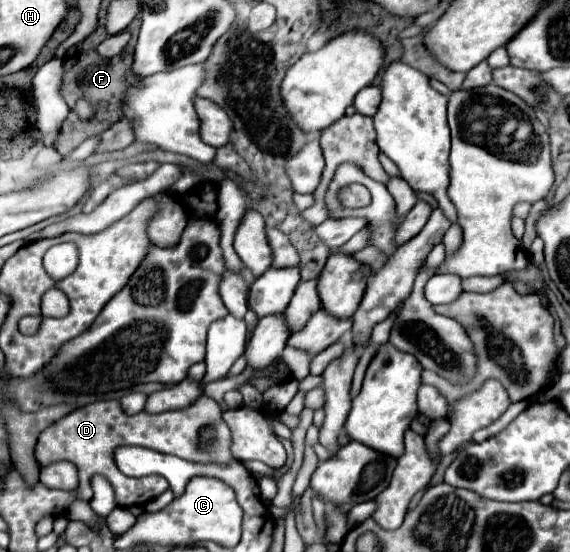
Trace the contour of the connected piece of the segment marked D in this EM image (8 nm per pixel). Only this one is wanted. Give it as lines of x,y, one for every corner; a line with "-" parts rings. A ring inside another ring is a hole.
205,394
199,396
187,408
167,410
161,414
139,412
135,416
127,416
121,410
119,400
105,400
105,402
95,402
95,404
77,408
45,428
45,432
37,440
35,458
39,460
41,466
59,462
59,460
73,462
79,468
79,484
81,484
79,496
87,502
93,496
93,488
91,488
93,476
103,476
111,482
115,490
117,506
123,506
123,508
133,504
147,504
149,500
153,500
155,496
167,490
167,480
157,474
143,476
143,478
125,476
115,464
115,450
119,446
143,446
161,454
171,454
171,456
179,456
193,462
221,462
223,464
233,458
229,452
229,428
223,420
223,412
219,404
-
205,428
211,428
215,432
213,440
207,444
201,442
201,434

